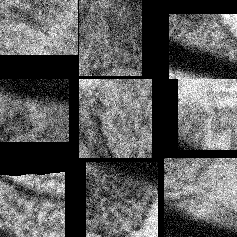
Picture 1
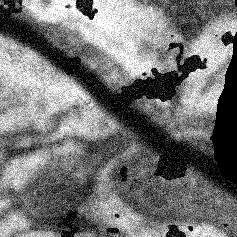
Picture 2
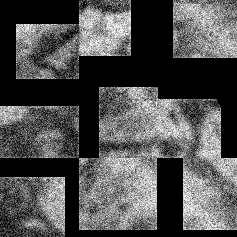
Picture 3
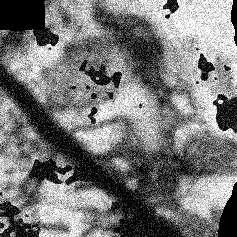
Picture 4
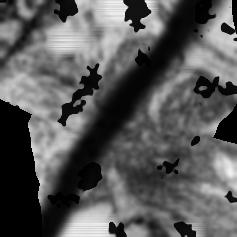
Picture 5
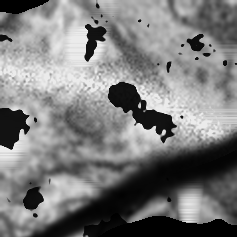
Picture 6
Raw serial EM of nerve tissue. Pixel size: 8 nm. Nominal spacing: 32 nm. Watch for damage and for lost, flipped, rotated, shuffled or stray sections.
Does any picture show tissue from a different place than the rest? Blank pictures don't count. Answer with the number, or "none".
1

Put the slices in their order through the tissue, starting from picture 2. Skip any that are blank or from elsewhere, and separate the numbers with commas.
2, 3, 6, 5, 4

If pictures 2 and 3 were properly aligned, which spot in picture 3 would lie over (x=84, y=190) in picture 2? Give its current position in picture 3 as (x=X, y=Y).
(x=15, y=146)

